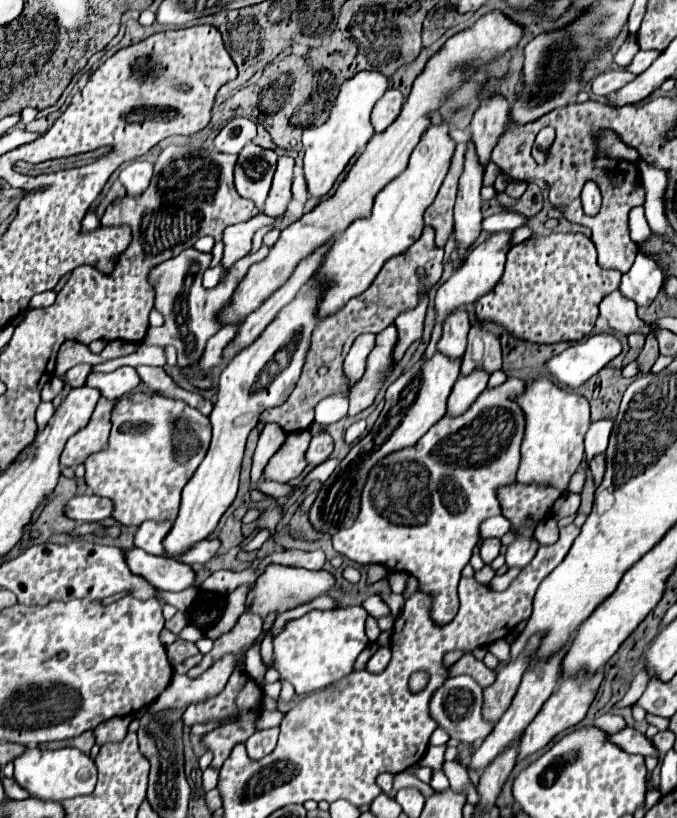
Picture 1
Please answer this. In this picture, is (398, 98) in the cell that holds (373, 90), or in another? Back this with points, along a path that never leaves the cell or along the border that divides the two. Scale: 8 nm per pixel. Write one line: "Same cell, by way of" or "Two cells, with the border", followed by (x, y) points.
Two cells, with the border (375, 132), (374, 126), (371, 122), (371, 114), (374, 105), (384, 96), (384, 93), (386, 93), (386, 91), (388, 91), (389, 88)

